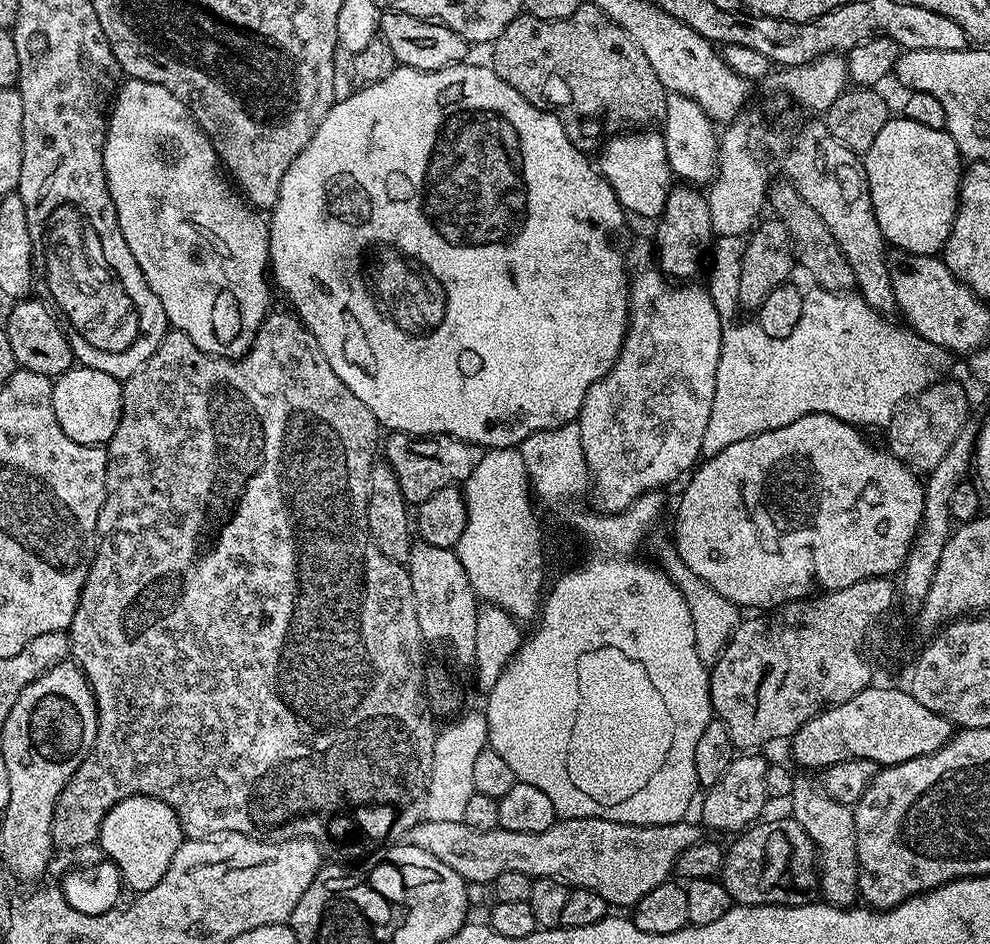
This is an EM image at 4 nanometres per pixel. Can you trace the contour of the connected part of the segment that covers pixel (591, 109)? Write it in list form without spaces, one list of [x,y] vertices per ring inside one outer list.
[[[591,2],[581,3],[574,15],[565,20],[547,20],[521,14],[498,34],[498,38],[490,45],[492,60],[490,67],[522,98],[526,98],[534,106],[545,108],[547,112],[559,118],[570,142],[582,150],[595,149],[605,139],[604,128],[612,130],[634,130],[639,126],[652,126],[663,121],[666,112],[666,95],[662,82],[658,82],[658,74],[654,74],[646,54],[638,50],[638,46],[598,6]]]

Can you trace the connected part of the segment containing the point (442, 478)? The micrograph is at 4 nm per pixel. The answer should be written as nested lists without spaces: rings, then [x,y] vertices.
[[[389,431],[382,440],[382,456],[392,467],[394,482],[409,505],[418,506],[451,484],[459,485],[474,474],[474,466],[482,462],[485,449],[453,436],[411,436],[409,432]]]

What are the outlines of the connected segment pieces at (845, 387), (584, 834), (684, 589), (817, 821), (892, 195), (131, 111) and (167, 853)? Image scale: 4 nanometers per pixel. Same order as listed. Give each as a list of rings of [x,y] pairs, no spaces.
[[[815,286],[809,289],[804,292],[802,318],[798,318],[794,334],[786,338],[770,338],[758,322],[729,323],[725,327],[718,358],[718,378],[714,382],[714,406],[710,406],[710,422],[706,422],[706,434],[702,437],[705,457],[726,450],[726,446],[734,446],[734,442],[742,442],[742,438],[778,430],[778,426],[786,426],[806,414],[830,414],[857,426],[887,426],[905,400],[941,375],[946,352],[939,345],[923,340],[907,327],[891,324],[855,291],[831,292]]]
[[[602,818],[557,819],[550,830],[542,830],[538,834],[518,834],[514,830],[495,828],[494,830],[470,830],[463,822],[438,822],[420,819],[406,834],[407,843],[418,846],[418,850],[426,850],[426,854],[434,854],[438,862],[446,862],[454,874],[458,874],[468,884],[491,885],[498,874],[510,874],[514,870],[518,874],[526,874],[533,878],[554,878],[572,888],[594,890],[594,894],[602,894],[609,906],[616,904],[625,910],[631,909],[654,886],[665,883],[673,875],[678,854],[686,850],[686,846],[701,843],[702,828],[699,823],[688,824],[687,819],[676,824],[662,826],[634,826],[622,822],[610,822]]]
[[[664,538],[664,540],[658,541],[653,546],[652,552],[660,559],[659,567],[670,578],[670,582],[674,582],[682,594],[682,598],[686,598],[686,606],[690,610],[690,618],[694,622],[694,646],[698,650],[698,658],[702,658],[702,662],[706,666],[716,664],[722,650],[728,645],[728,639],[740,625],[742,610],[734,602],[722,598],[722,594],[718,594],[718,590],[714,590],[714,586],[710,586],[705,580],[698,578],[698,574],[694,574],[694,570],[690,570],[690,566],[686,566],[686,562],[682,562],[676,545],[672,543],[671,539]]]
[[[797,779],[792,786],[790,815],[810,834],[818,857],[818,892],[827,903],[852,906],[858,900],[859,867],[856,862],[856,827],[853,809],[830,798],[815,783]]]
[[[889,118],[879,130],[874,144],[863,153],[862,163],[868,176],[874,214],[885,241],[893,249],[900,248],[896,250],[910,256],[937,255],[948,240],[956,217],[956,205],[960,203],[962,157],[952,135],[944,128],[922,126],[903,118]]]
[[[131,78],[121,83],[114,103],[108,114],[108,131],[104,133],[104,173],[110,190],[110,198],[114,202],[114,210],[118,214],[118,226],[122,230],[122,238],[126,238],[126,246],[130,246],[130,254],[134,254],[134,262],[142,270],[150,290],[158,294],[158,302],[162,302],[162,310],[166,310],[169,325],[175,331],[185,332],[203,352],[211,356],[226,356],[235,358],[244,356],[256,343],[256,335],[262,325],[264,317],[270,311],[268,304],[268,284],[270,288],[270,261],[268,259],[268,225],[259,211],[247,203],[239,191],[230,183],[219,158],[216,157],[214,146],[210,138],[200,129],[196,119],[166,90],[166,86],[158,86],[154,82],[142,82]]]
[[[131,796],[119,800],[106,814],[100,827],[100,848],[109,861],[116,864],[123,883],[139,894],[158,886],[162,874],[170,866],[170,858],[186,839],[185,825],[180,823],[176,811],[166,802],[153,796]]]

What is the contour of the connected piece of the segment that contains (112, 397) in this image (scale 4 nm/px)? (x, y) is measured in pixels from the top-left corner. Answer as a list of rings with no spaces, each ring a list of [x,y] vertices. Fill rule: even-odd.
[[[73,366],[52,380],[54,418],[58,418],[62,434],[66,434],[66,438],[74,438],[74,442],[79,444],[104,446],[110,438],[114,438],[120,425],[123,397],[121,381],[110,374],[102,374],[102,370]]]

